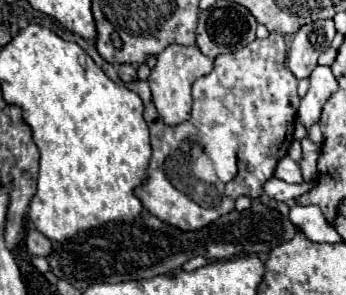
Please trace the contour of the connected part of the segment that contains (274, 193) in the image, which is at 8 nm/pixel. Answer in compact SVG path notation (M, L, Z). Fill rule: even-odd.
M270 178L264 186L262 186L262 194L274 200L294 200L300 194L304 194L308 190L306 184L288 184L280 178Z

